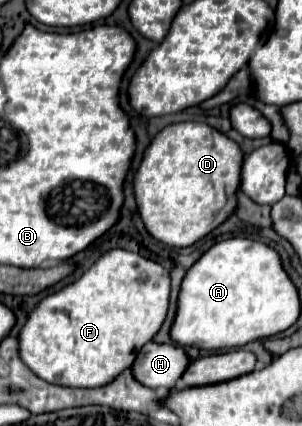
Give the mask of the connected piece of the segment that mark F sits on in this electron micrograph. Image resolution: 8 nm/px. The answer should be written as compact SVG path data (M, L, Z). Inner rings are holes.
M123 248L107 250L93 262L89 270L85 270L81 278L53 294L47 294L41 302L35 304L33 310L29 310L25 324L17 334L19 356L27 368L51 384L73 388L103 386L111 382L121 370L127 370L139 348L153 338L153 334L163 324L167 304L169 274L163 266Z

